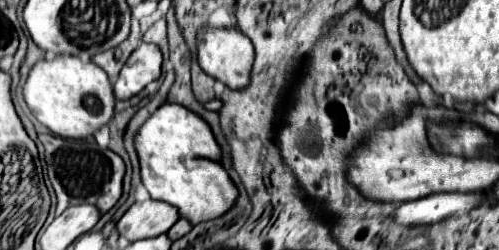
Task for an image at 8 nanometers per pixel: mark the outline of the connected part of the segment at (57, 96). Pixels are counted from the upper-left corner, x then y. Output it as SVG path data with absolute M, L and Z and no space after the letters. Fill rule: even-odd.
M55 55L53 59L41 59L37 61L31 71L29 77L23 85L23 97L27 107L31 109L33 117L45 125L51 133L59 135L59 137L69 137L69 139L85 139L89 135L93 135L101 125L107 125L113 117L113 89L109 85L107 73L103 73L103 69L99 69L93 61L85 63L75 55Z

